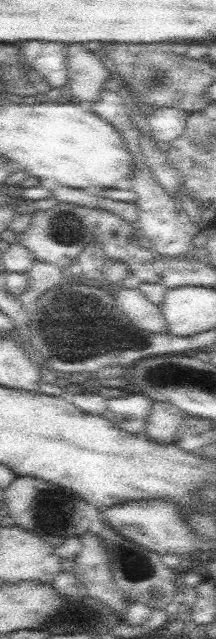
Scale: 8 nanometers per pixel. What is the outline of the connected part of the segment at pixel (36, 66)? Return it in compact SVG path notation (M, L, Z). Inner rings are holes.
M29 41L22 45L21 54L33 75L41 76L51 88L66 89L68 49L66 43Z

